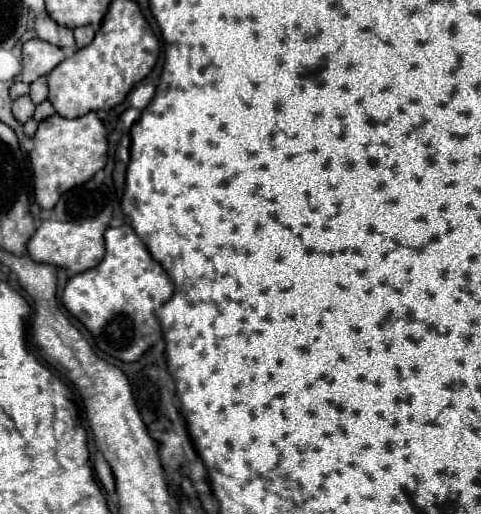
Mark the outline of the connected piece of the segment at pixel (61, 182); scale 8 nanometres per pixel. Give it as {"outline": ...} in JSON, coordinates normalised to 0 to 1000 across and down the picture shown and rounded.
{"outline":[[[195,218],[154,233],[112,222],[83,237],[67,272],[71,288],[62,296],[62,319],[71,331],[71,389],[87,409],[108,409],[137,370],[179,358],[220,323],[220,249]]]}

